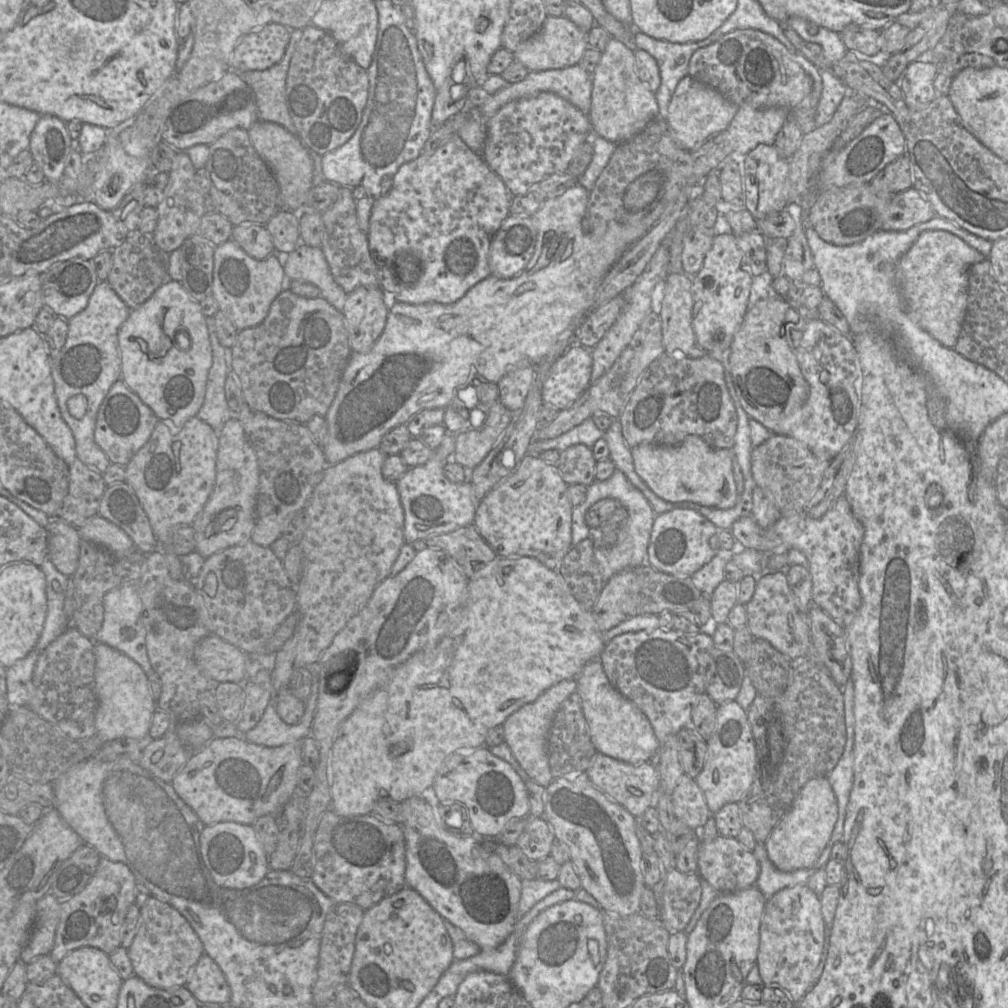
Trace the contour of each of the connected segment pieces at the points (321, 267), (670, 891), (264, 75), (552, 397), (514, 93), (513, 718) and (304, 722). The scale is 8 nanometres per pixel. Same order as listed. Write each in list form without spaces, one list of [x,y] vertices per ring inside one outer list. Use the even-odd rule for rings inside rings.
[[[302,242],[289,253],[284,265],[288,281],[301,280],[316,285],[324,299],[343,311],[347,294],[334,280],[321,247],[310,247]]]
[[[672,869],[664,871],[663,882],[659,919],[671,934],[682,932],[700,904],[701,878],[698,873],[685,874]]]
[[[290,29],[290,40],[283,58],[265,70],[238,72],[253,90],[258,120],[276,123],[298,137],[297,128],[286,104],[286,79],[291,58],[303,29]]]
[[[572,344],[551,366],[543,383],[543,403],[562,410],[589,386],[593,367],[591,349]]]
[[[579,64],[563,68],[543,71],[529,72],[520,82],[510,84],[494,94],[489,94],[487,98],[477,106],[480,117],[485,120],[490,119],[505,104],[521,98],[528,98],[542,92],[551,92],[569,101],[584,114],[589,114],[592,93],[592,74],[587,72]]]
[[[566,678],[550,686],[534,701],[526,703],[511,713],[502,723],[505,742],[514,757],[530,778],[547,787],[553,780],[548,756],[548,735],[554,716],[562,703],[577,690],[575,678]]]
[[[315,676],[309,698],[306,701],[304,715],[299,723],[290,725],[284,722],[276,711],[274,700],[271,699],[258,724],[244,734],[244,739],[257,745],[277,747],[310,736],[317,698],[318,683]]]

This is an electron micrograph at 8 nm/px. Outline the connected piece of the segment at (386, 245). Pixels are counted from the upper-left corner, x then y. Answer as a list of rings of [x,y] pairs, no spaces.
[[[454,135],[440,148],[431,154],[421,154],[416,159],[400,166],[393,176],[393,184],[389,192],[375,197],[370,217],[368,242],[370,254],[376,264],[379,285],[390,301],[409,304],[441,303],[450,304],[459,300],[476,283],[491,275],[489,267],[489,251],[491,242],[502,222],[510,215],[510,204],[513,195],[501,178],[494,173],[481,154],[470,149],[458,135]]]

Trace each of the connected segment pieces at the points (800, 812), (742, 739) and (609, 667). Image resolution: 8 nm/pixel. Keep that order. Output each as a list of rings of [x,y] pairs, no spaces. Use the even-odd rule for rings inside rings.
[[[827,776],[810,779],[765,841],[768,858],[783,872],[813,867],[828,844],[837,819],[837,799]]]
[[[735,700],[718,705],[716,724],[706,741],[707,753],[702,771],[695,778],[712,814],[727,803],[739,802],[748,792],[755,775],[756,747],[745,711]]]
[[[645,629],[612,638],[599,655],[610,683],[631,700],[648,718],[657,740],[662,744],[668,736],[677,735],[685,727],[693,727],[691,711],[699,697],[706,693],[707,670],[715,647],[712,636],[690,634],[675,629]]]

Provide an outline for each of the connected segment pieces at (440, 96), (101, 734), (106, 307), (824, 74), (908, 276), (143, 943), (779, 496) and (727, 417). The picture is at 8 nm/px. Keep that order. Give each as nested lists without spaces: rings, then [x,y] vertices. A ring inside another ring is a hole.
[[[458,62],[444,84],[436,90],[436,98],[432,111],[432,122],[435,127],[442,125],[451,116],[456,115],[464,107],[470,90],[464,84],[464,62]]]
[[[94,642],[94,655],[98,697],[96,736],[106,744],[119,739],[150,739],[148,734],[157,703],[150,691],[148,675],[134,660],[107,644]]]
[[[100,281],[94,288],[84,310],[68,320],[66,342],[55,358],[51,358],[51,375],[60,414],[74,436],[77,458],[100,473],[111,465],[104,451],[96,444],[94,430],[99,408],[113,384],[121,379],[121,352],[118,331],[126,321],[131,309],[110,287]],[[84,395],[87,410],[83,418],[76,419],[67,408],[70,397]]]
[[[819,69],[822,91],[815,115],[815,126],[827,123],[847,93],[847,87],[835,74],[827,69]]]
[[[927,230],[897,262],[897,281],[911,318],[947,348],[956,345],[966,316],[969,269],[984,258],[982,253],[948,231]]]
[[[154,896],[140,908],[138,931],[127,951],[134,975],[157,989],[185,986],[190,971],[205,953],[200,938],[187,919],[174,907]]]
[[[773,434],[768,440],[751,451],[751,475],[756,486],[770,493],[782,516],[793,516],[804,512],[806,504],[818,489],[824,472],[831,460],[819,458],[803,442],[792,438],[789,435]]]
[[[683,352],[663,353],[644,371],[618,417],[626,444],[630,448],[641,444],[676,445],[688,435],[697,435],[715,448],[731,449],[735,443],[738,415],[725,383],[724,372],[722,362],[709,353],[700,358],[688,357]]]

